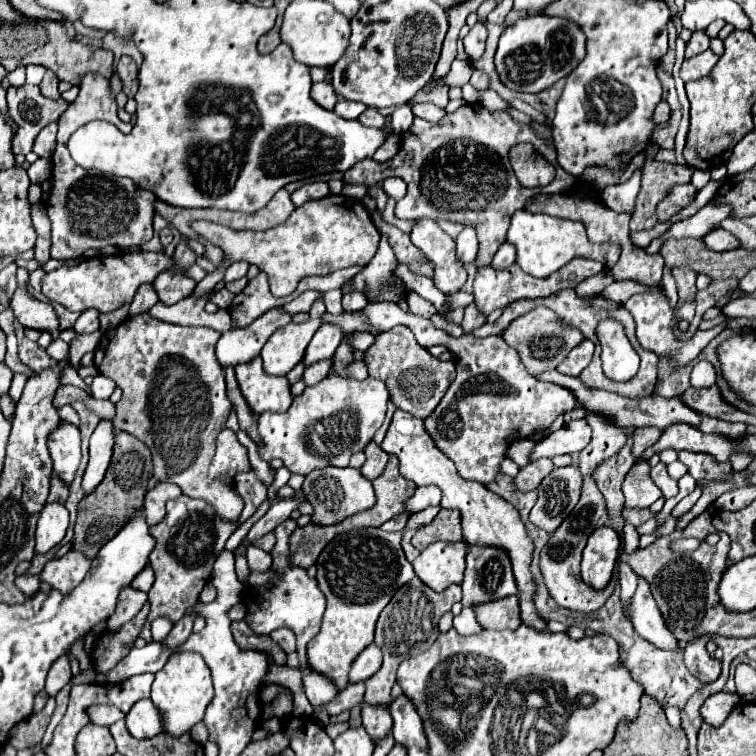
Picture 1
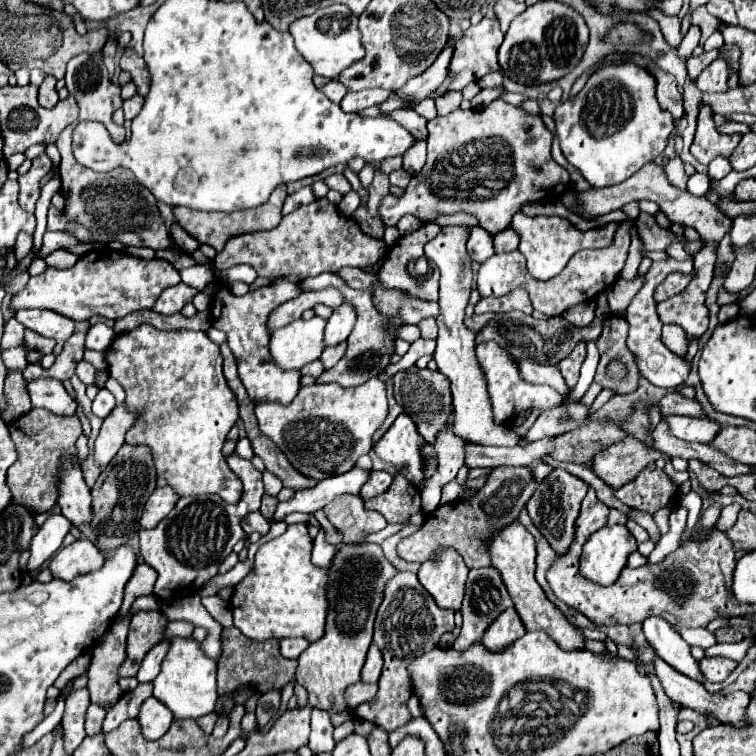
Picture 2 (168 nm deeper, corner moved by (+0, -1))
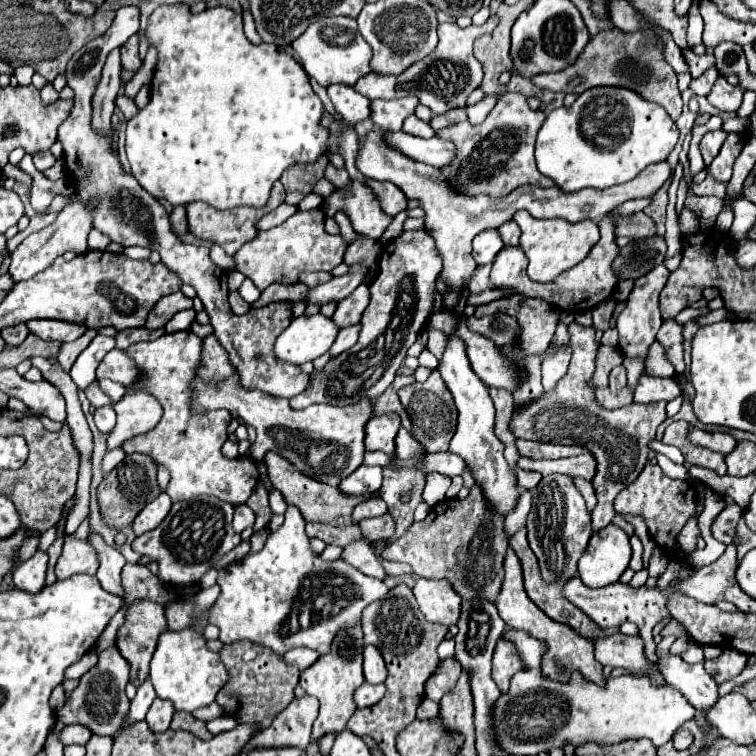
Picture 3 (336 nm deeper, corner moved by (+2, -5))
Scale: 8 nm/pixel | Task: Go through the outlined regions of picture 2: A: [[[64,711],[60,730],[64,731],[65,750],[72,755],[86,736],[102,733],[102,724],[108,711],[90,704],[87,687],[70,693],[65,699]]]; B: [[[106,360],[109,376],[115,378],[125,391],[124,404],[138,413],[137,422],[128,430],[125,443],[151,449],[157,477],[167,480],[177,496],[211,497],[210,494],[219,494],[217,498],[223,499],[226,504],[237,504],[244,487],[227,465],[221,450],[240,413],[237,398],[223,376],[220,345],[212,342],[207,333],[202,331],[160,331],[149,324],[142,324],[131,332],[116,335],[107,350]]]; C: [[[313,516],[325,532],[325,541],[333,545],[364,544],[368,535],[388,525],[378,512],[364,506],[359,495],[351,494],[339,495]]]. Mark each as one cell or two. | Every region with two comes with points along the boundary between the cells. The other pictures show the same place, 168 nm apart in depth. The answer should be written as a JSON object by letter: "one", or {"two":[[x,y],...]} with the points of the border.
{"A":{"two":[[90,704],[86,709],[83,720],[86,735]]},"B":"one","C":{"two":[[322,509],[326,519],[341,535],[342,542]]}}

